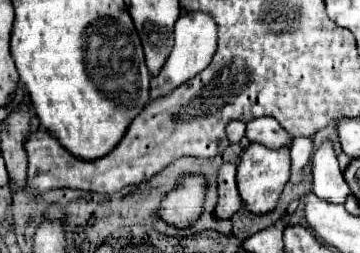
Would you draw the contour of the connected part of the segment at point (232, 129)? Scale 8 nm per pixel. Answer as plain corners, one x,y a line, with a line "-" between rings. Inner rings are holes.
234,120
234,122
230,122
230,124
228,124
226,134
228,134
228,140
230,140
230,142
238,144
238,142
244,138
244,134
246,134
246,124
244,124
244,122

